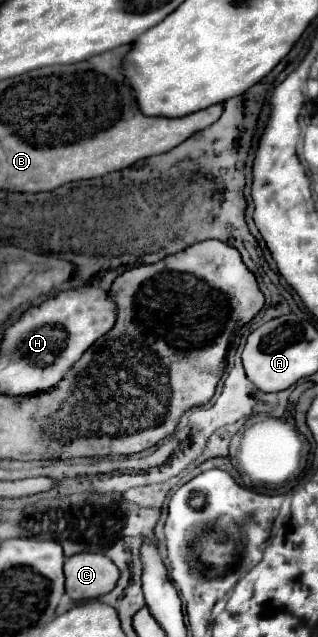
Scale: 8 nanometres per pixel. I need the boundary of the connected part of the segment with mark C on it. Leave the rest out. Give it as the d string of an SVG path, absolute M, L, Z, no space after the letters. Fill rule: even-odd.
M74 554L64 564L66 592L72 600L92 600L116 586L118 568L104 554Z

